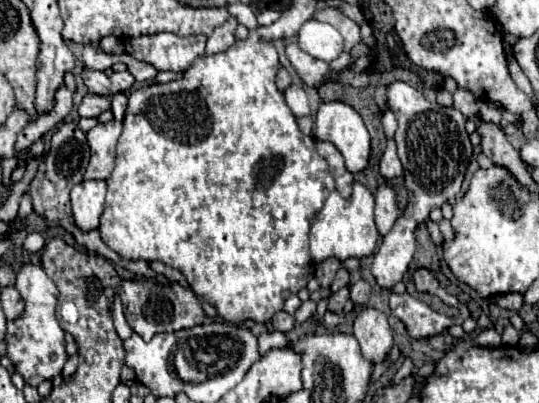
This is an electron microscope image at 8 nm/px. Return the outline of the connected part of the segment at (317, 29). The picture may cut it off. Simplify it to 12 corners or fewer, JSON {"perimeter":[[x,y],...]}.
{"perimeter":[[310,18],[298,44],[310,56],[330,62],[344,40],[332,24]]}

